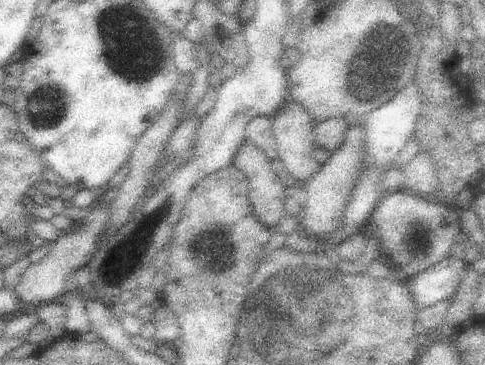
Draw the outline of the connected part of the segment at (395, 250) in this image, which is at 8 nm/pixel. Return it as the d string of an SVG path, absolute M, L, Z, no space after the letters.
M400 189L380 199L379 204L371 212L369 230L373 230L372 244L377 247L378 254L385 259L390 268L410 279L450 255L455 236L460 233L460 211L454 204L431 201L429 197L417 196L413 192L406 193Z

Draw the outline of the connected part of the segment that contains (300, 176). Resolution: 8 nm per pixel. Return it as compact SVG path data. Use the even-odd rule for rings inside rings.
M287 96L285 106L277 110L277 114L271 120L272 136L279 156L279 165L296 181L296 184L304 184L317 172L320 167L315 158L313 158L313 124L311 116L305 112L305 108L298 102Z

